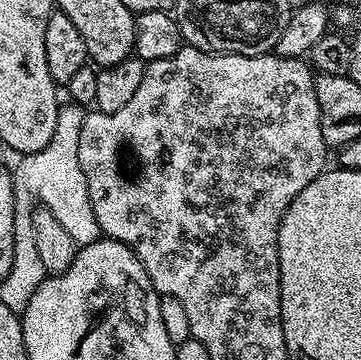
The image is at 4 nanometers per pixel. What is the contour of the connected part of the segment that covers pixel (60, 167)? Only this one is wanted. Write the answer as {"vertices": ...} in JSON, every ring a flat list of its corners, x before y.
{"vertices":[[66,102,58,109,56,134,52,142,39,152,29,153,22,164,22,180,39,196,41,207,52,210,60,226,81,246,99,239,96,214,92,214,92,202,88,198,88,182,84,182,84,170,80,170,80,126,84,126,87,109,83,105]]}

